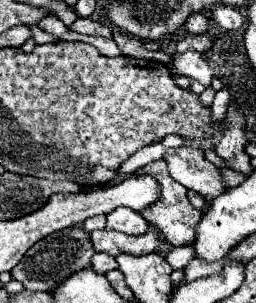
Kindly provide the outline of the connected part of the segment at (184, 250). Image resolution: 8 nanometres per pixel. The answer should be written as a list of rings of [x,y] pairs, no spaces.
[[[184,244],[182,248],[172,248],[172,250],[168,252],[166,260],[168,260],[168,264],[170,264],[174,270],[180,270],[180,268],[184,268],[194,256],[196,256],[194,244],[188,244],[188,246]]]

